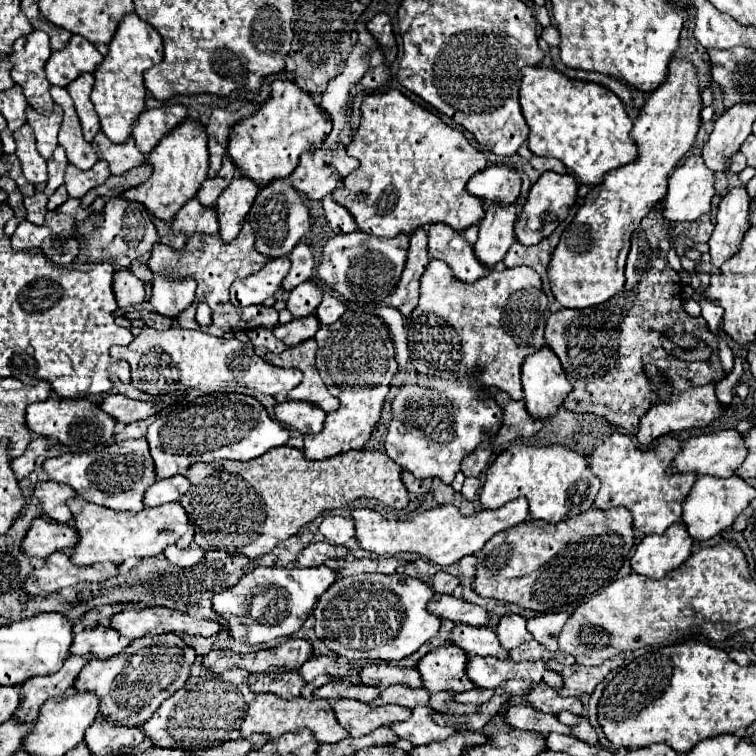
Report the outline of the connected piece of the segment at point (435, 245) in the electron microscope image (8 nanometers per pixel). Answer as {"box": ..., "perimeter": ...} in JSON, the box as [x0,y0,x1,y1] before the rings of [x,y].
{"box":[427,224,491,282],"perimeter":[[[443,224],[429,226],[427,238],[429,238],[427,244],[429,258],[443,260],[451,268],[453,276],[459,278],[461,282],[475,282],[477,278],[491,272],[483,264],[479,264],[473,246],[463,238],[463,234],[451,230],[449,226]]]}

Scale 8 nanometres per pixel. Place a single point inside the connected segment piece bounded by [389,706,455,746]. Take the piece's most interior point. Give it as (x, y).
(419, 729)

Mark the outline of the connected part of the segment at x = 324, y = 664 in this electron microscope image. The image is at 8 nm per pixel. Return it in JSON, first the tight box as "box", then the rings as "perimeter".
{"box":[299,656,361,684],"perimeter":[[[313,656],[309,658],[299,670],[299,676],[305,680],[305,682],[311,682],[315,676],[321,676],[321,674],[327,674],[331,678],[347,678],[355,684],[361,684],[359,682],[359,672],[351,666],[351,664],[339,664],[335,662],[333,658],[329,656]]]}

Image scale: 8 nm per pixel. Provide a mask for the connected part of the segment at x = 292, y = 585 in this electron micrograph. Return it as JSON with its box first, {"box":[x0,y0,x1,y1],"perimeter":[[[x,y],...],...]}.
{"box":[213,566,337,646],"perimeter":[[[257,566],[237,584],[213,596],[213,610],[225,620],[229,634],[247,646],[257,646],[275,638],[291,636],[311,616],[319,596],[337,580],[327,566],[317,568],[265,568]]]}

